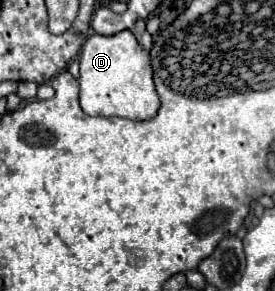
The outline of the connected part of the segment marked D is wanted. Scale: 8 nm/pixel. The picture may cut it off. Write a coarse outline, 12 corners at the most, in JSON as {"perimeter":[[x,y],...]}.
{"perimeter":[[131,31],[91,35],[79,57],[87,115],[153,119],[149,51]]}

